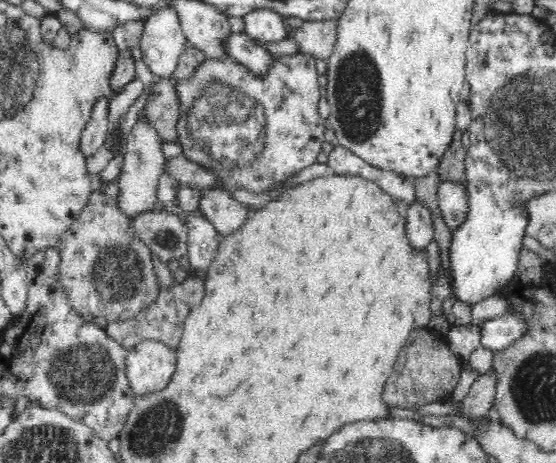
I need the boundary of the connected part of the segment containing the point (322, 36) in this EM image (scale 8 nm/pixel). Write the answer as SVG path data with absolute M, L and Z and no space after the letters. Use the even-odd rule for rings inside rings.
M337 20L307 21L292 31L304 53L316 59L328 59L336 43Z

